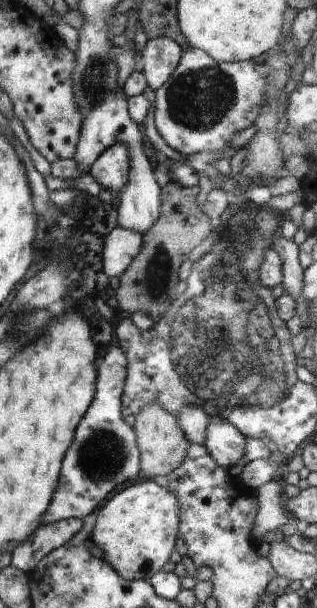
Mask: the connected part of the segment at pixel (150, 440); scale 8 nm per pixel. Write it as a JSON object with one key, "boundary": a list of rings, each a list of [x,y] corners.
{"boundary":[[[149,403],[135,415],[135,433],[138,435],[138,445],[142,451],[141,478],[153,480],[157,476],[169,476],[178,470],[188,455],[189,441],[178,423],[176,415],[171,414],[161,403]]]}

